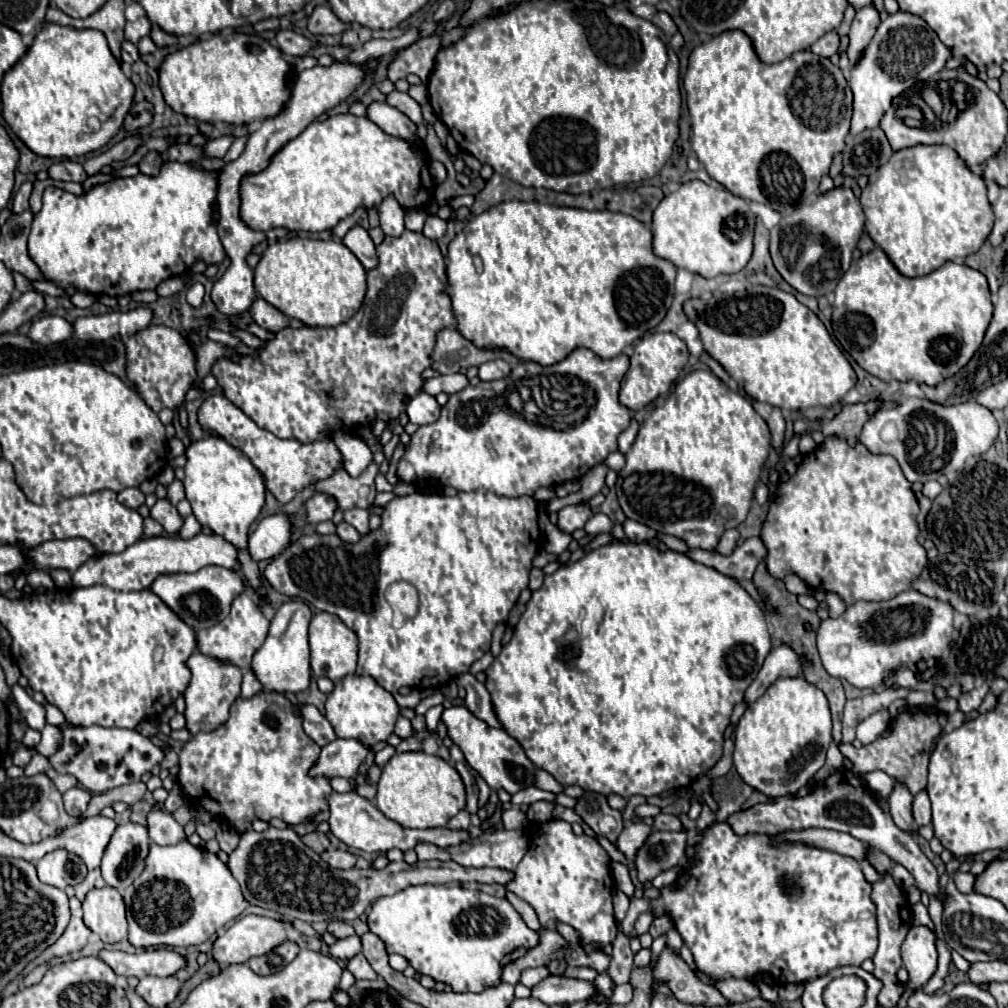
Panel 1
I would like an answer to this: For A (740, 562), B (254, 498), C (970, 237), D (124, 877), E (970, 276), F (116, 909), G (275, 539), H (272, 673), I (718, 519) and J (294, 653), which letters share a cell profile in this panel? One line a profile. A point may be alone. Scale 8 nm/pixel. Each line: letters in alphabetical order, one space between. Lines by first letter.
A
B
C
D
E
F
G
H J
I

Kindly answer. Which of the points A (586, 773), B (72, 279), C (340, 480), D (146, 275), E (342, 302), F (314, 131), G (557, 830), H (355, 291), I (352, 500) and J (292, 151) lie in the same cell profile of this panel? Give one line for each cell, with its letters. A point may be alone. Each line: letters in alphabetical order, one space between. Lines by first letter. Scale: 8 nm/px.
A
B D
C I
E H
F J
G

